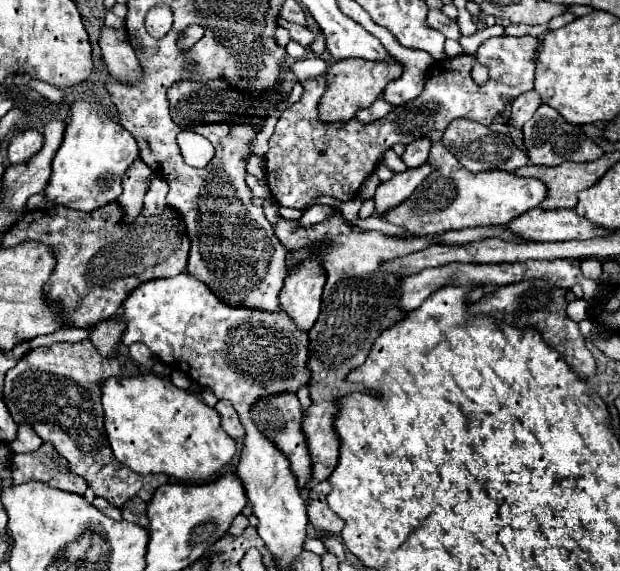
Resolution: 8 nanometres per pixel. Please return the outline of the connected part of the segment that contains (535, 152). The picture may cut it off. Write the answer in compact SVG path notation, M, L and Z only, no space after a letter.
M540 106L536 114L522 126L524 144L530 152L530 162L536 166L558 166L566 160L572 162L592 162L600 158L604 152L598 144L594 144L578 126L568 124L554 108Z

